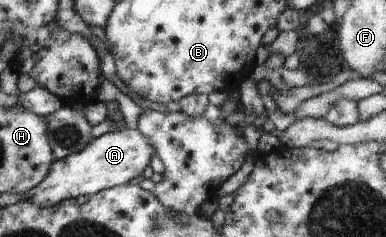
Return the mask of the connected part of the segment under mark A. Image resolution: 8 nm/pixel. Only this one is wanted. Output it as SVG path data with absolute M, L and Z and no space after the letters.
M123 127L118 132L104 133L99 137L95 137L90 142L74 154L66 156L66 158L58 159L52 162L46 178L26 192L28 196L28 202L30 204L36 204L40 208L50 208L50 206L56 206L57 204L69 202L73 198L78 196L92 196L101 190L106 190L112 187L125 185L133 178L140 176L144 172L144 168L150 164L150 160L156 156L156 150L152 148L150 140L146 138L138 129L130 130L130 128Z

